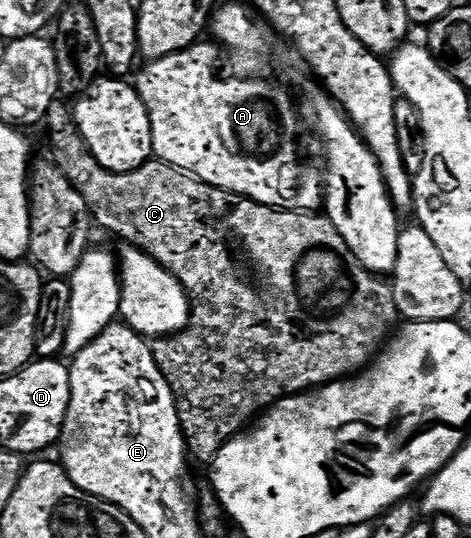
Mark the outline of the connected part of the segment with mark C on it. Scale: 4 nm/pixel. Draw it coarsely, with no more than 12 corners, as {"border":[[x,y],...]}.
{"border":[[159,160],[51,161],[180,281],[152,355],[189,455],[365,369],[398,322],[323,213]]}

